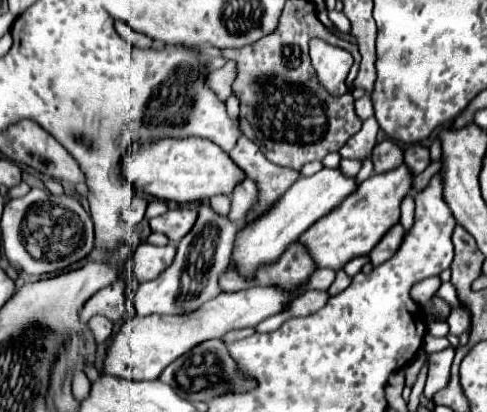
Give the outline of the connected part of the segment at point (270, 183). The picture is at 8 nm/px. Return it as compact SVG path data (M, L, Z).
M240 136L236 146L230 150L230 158L234 158L234 162L246 172L246 176L252 178L260 188L258 206L248 218L262 214L270 204L274 204L274 200L280 198L284 190L292 186L292 182L296 182L296 178L300 178L300 172L272 164L262 154L260 146L246 136Z

